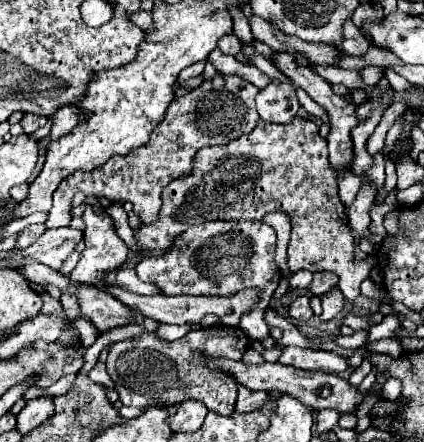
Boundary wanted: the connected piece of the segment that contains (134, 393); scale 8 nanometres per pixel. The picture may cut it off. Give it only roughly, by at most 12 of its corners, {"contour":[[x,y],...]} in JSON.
{"contour":[[224,325],[178,341],[114,343],[108,375],[122,405],[200,399],[234,413],[238,385],[208,357],[242,359],[248,337]]}

